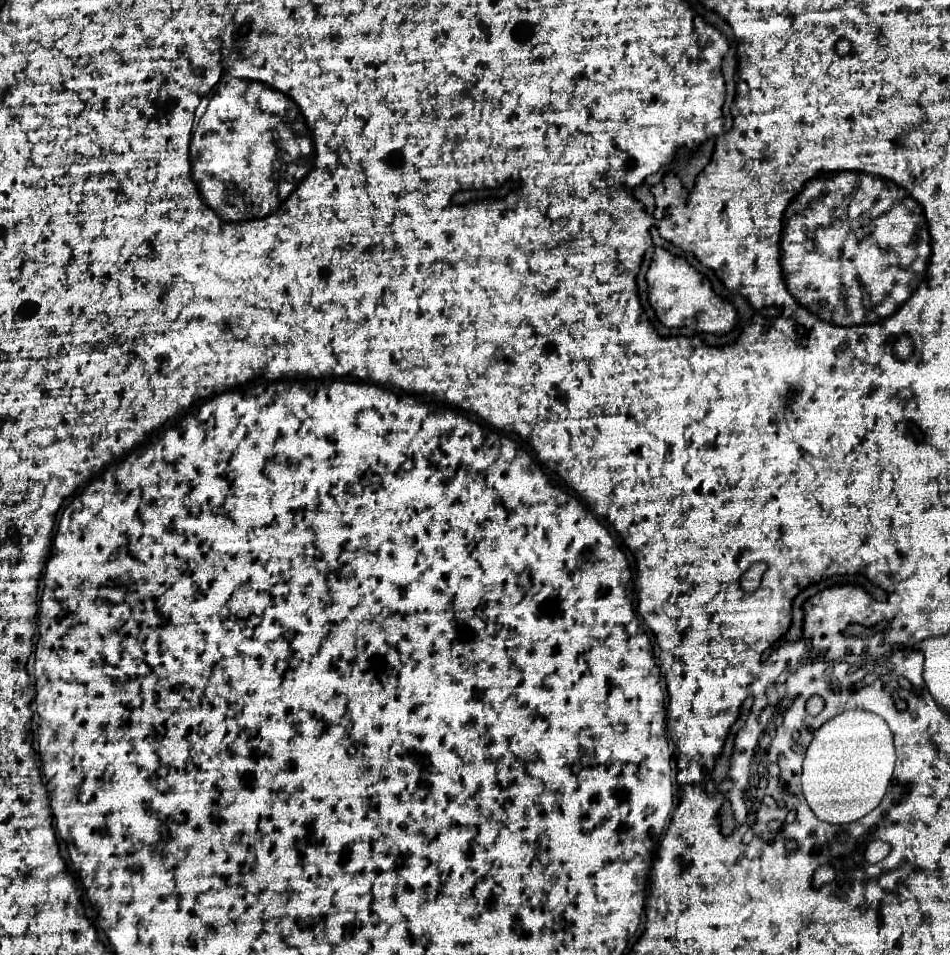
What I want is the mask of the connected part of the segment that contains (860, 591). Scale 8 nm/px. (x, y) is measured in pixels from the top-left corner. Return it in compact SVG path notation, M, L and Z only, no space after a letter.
M833 585L811 599L805 601L803 605L803 637L813 639L813 637L823 637L823 635L833 635L837 631L843 631L851 623L859 623L865 627L873 627L883 619L883 605L875 601L861 585Z

